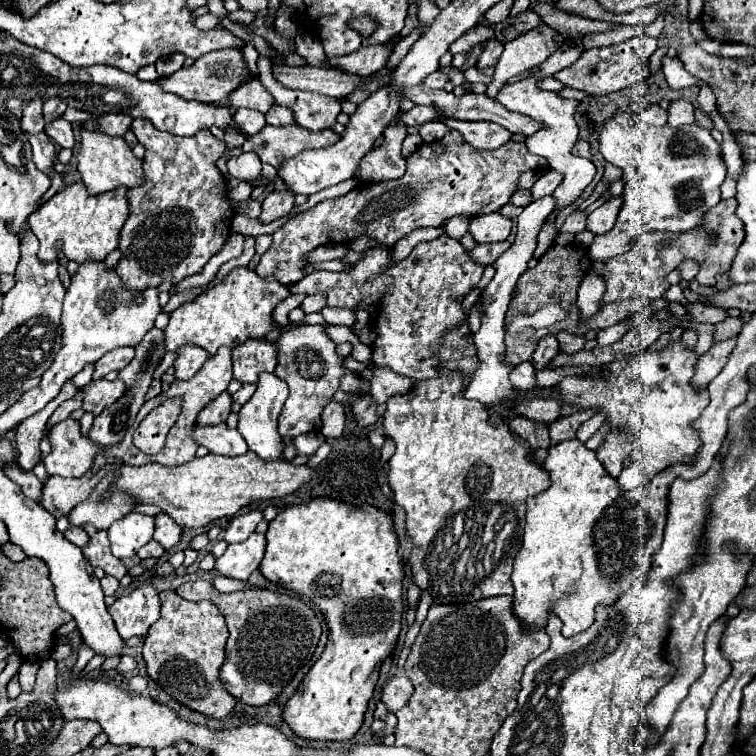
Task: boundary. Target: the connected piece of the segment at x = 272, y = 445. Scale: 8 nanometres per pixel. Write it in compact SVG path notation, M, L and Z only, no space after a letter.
M262 372L258 376L258 382L256 382L256 392L238 412L238 416L240 416L238 432L244 436L248 448L252 452L256 452L262 460L280 458L282 438L278 434L278 416L280 416L280 410L282 410L286 398L288 398L288 386L284 384L284 380L280 380L276 374Z

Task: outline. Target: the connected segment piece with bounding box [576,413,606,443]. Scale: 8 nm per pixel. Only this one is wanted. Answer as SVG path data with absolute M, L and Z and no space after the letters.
M600 413L594 415L588 421L584 422L576 433L577 439L582 443L585 443L604 424L605 419L606 415Z

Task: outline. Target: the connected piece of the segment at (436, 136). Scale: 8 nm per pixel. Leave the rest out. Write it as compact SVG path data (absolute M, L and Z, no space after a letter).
M426 122L420 126L420 138L422 142L430 144L430 142L436 142L440 140L444 134L448 134L448 126L444 122Z

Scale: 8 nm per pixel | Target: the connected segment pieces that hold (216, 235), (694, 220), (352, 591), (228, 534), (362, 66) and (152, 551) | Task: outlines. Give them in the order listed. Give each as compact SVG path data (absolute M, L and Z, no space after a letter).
M134 120L132 132L136 134L138 142L146 148L142 158L144 184L128 190L130 216L120 232L122 260L118 262L116 272L122 278L124 286L134 290L160 286L166 280L178 284L186 276L202 272L206 262L224 246L224 242L230 236L230 220L234 218L234 210L230 208L228 198L222 198L222 194L226 192L226 182L220 170L216 168L216 160L224 156L224 152L228 150L224 142L216 140L208 130L200 130L192 138L180 138L152 128L148 120Z
M618 114L618 118L608 120L600 134L600 154L606 162L622 170L624 204L614 228L596 236L590 244L594 262L628 252L636 238L646 232L662 230L680 234L694 230L704 222L704 214L720 202L720 186L726 178L722 146L698 124L676 132L664 126L662 132L642 122L638 114Z
M314 498L310 500L308 504L294 504L294 506L288 506L284 510L278 512L278 516L268 524L268 530L266 530L266 554L260 562L260 572L266 580L274 582L274 584L282 584L284 588L288 590L294 590L298 594L304 594L308 596L322 612L324 612L324 618L330 626L330 638L328 638L328 644L322 652L322 656L316 660L316 664L308 670L308 674L304 676L302 684L298 686L298 690L290 696L290 700L284 704L284 710L282 710L282 718L284 722L290 726L290 730L300 736L300 738L306 738L306 740L322 740L322 742L344 742L344 740L350 740L358 728L362 726L362 718L364 718L364 712L368 708L368 700L372 698L372 692L374 692L374 686L376 686L376 680L378 680L378 672L380 672L380 664L384 658L388 658L396 646L396 640L398 640L398 634L400 634L400 620L402 620L402 612L404 612L404 606L402 606L402 580L404 580L404 572L402 572L402 560L400 560L400 554L398 554L398 534L396 534L396 528L394 528L394 522L390 520L388 514L384 514L382 510L374 508L374 506L348 506L344 502L338 502L338 500L330 500L330 498Z
M244 510L238 516L232 518L228 530L224 532L224 540L228 544L236 544L236 542L244 542L258 526L258 522L262 520L262 512L260 510Z
M390 44L368 46L368 48L360 48L356 54L344 56L344 58L330 58L328 66L338 68L338 70L348 72L348 74L356 74L356 76L370 76L370 74L384 68L390 52L392 52Z
M150 540L146 546L140 548L138 556L140 556L142 560L144 560L144 558L162 558L164 552L166 552L166 550L164 550L160 544L156 544L156 540Z

